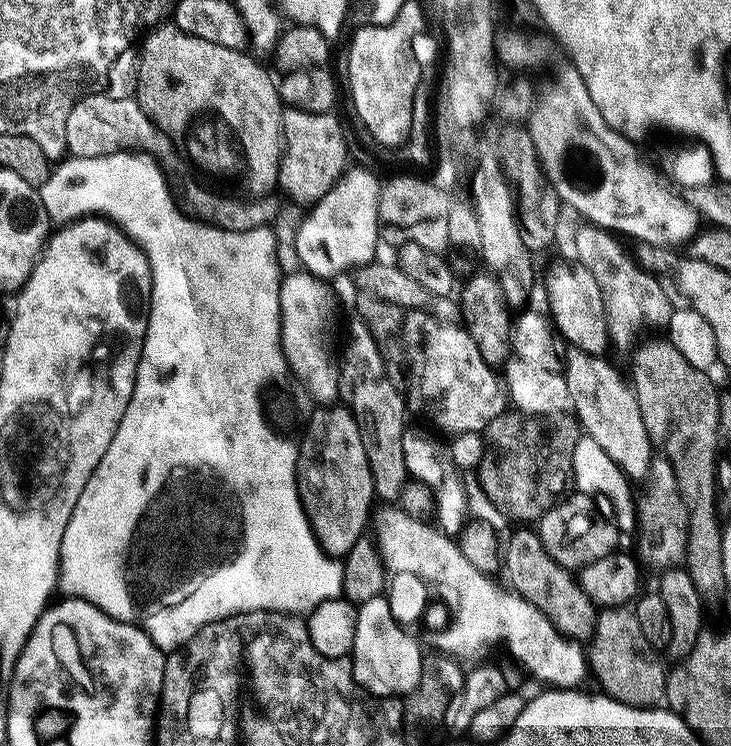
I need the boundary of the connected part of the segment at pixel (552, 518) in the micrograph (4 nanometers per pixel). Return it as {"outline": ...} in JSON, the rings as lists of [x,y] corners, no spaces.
{"outline":[[[568,494],[538,521],[542,546],[546,546],[554,562],[566,569],[578,570],[585,564],[606,558],[611,552],[617,551],[619,544],[616,543],[622,539],[622,533],[608,516],[604,517],[596,509],[595,502],[591,495]]]}

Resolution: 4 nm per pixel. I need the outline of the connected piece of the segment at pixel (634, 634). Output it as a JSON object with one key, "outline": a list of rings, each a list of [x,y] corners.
{"outline":[[[610,606],[597,615],[595,634],[588,648],[588,660],[605,695],[632,708],[657,707],[668,692],[668,670],[665,670],[660,656],[659,649],[646,639],[635,611],[629,607]]]}

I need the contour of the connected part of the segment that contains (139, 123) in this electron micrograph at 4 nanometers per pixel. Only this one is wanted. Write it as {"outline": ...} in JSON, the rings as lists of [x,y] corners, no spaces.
{"outline":[[[104,94],[81,96],[70,110],[70,118],[66,118],[66,144],[72,156],[98,158],[115,152],[143,152],[159,164],[160,171],[164,173],[164,181],[168,184],[168,191],[177,205],[186,209],[187,215],[201,224],[210,224],[227,232],[242,232],[245,228],[255,228],[263,221],[260,219],[264,215],[269,215],[270,209],[268,210],[264,202],[243,204],[240,200],[219,196],[200,184],[188,184],[188,176],[184,173],[185,161],[181,153],[171,138],[164,133],[164,129],[158,127],[144,113],[139,102],[129,97],[127,100],[124,96],[100,95]]]}

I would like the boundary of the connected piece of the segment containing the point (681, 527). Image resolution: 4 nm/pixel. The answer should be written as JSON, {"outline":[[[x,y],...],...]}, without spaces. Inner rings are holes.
{"outline":[[[662,454],[652,457],[652,464],[646,473],[648,481],[644,484],[644,493],[638,496],[636,511],[635,551],[645,565],[652,568],[667,570],[683,565],[686,554],[686,538],[688,537],[688,511],[680,497],[678,480],[670,462]],[[640,551],[640,552],[639,552]],[[644,560],[645,561],[644,561]]]}

